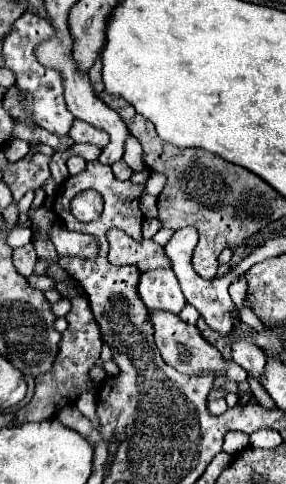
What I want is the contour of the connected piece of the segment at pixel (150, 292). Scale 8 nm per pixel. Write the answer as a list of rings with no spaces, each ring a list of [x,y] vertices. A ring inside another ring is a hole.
[[[152,269],[140,273],[138,293],[148,309],[180,313],[182,307],[186,305],[186,299],[180,291],[180,285],[172,269]]]

